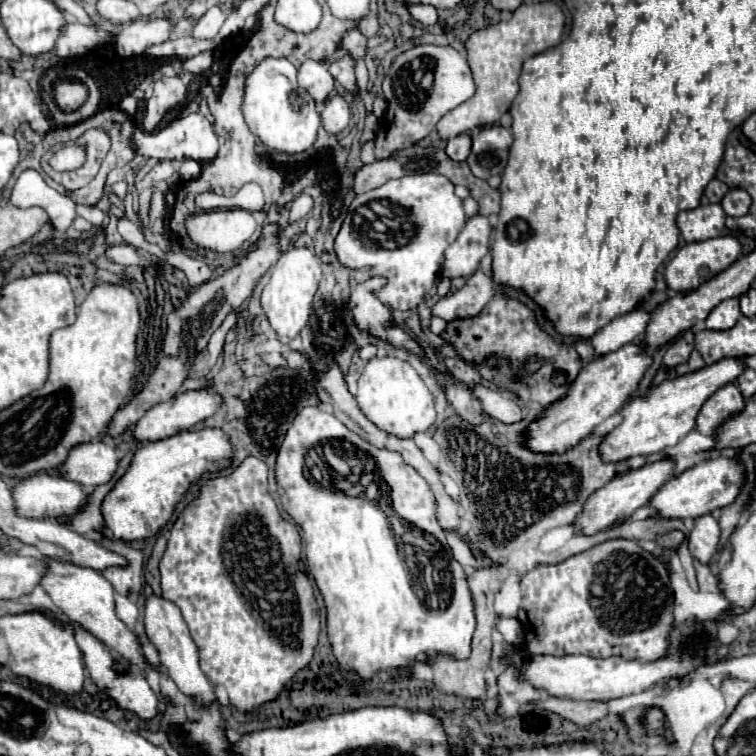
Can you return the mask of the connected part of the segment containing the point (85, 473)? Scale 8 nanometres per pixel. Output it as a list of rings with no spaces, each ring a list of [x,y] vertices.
[[[90,442],[74,446],[74,450],[70,450],[68,460],[60,466],[60,474],[66,480],[74,480],[82,486],[94,488],[110,482],[116,468],[118,468],[116,448],[104,442]]]

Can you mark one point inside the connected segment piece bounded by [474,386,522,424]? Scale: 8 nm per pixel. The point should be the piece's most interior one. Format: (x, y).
(499, 406)

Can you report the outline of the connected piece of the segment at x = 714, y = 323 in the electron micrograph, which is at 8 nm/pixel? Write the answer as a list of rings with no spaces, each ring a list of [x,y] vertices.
[[[738,298],[724,300],[724,302],[720,302],[720,304],[710,312],[710,316],[706,318],[706,328],[708,328],[708,330],[714,330],[714,332],[730,330],[730,328],[738,322],[740,316],[742,316],[742,312],[740,312],[740,302],[738,302]]]

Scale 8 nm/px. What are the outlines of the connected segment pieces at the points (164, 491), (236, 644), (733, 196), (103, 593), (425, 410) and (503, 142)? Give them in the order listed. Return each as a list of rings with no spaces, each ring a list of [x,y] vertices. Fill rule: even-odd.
[[[208,426],[182,430],[170,438],[140,446],[128,472],[116,482],[114,490],[102,504],[106,528],[112,532],[112,539],[131,542],[156,536],[172,518],[178,502],[186,496],[190,486],[196,484],[206,472],[214,476],[220,474],[220,470],[230,464],[232,454],[234,452],[226,432]]]
[[[246,458],[230,476],[218,476],[214,480],[208,480],[202,486],[200,498],[196,498],[176,520],[176,524],[170,530],[168,538],[168,548],[160,560],[160,576],[162,576],[162,598],[174,602],[180,606],[180,612],[190,628],[190,634],[198,646],[200,652],[200,666],[204,674],[210,678],[212,684],[220,684],[226,688],[230,704],[240,710],[240,712],[254,712],[258,706],[276,700],[286,684],[296,676],[296,672],[304,670],[310,666],[314,658],[314,650],[318,646],[318,630],[320,630],[320,614],[318,614],[318,604],[314,596],[314,588],[308,580],[308,576],[300,570],[300,550],[302,550],[302,540],[294,524],[286,522],[276,506],[276,502],[268,494],[268,468],[262,460],[258,458]]]
[[[734,188],[722,198],[720,204],[728,216],[744,216],[750,210],[750,194],[742,188]]]
[[[48,560],[50,568],[46,576],[42,578],[40,586],[50,594],[52,602],[60,612],[64,612],[72,622],[78,622],[84,630],[94,634],[98,640],[102,640],[110,650],[118,652],[128,662],[134,662],[134,666],[142,666],[142,672],[148,674],[150,670],[158,670],[156,664],[148,662],[146,656],[140,650],[138,634],[130,630],[118,616],[116,616],[116,600],[114,600],[114,588],[106,578],[102,578],[100,572],[90,568],[78,568],[72,564],[64,564],[60,560]]]
[[[386,356],[386,358],[372,358],[364,372],[358,378],[358,394],[356,402],[364,416],[396,438],[412,438],[418,432],[426,432],[436,422],[434,398],[418,376],[418,372],[410,366],[410,362]]]
[[[498,124],[480,128],[480,132],[472,136],[472,152],[466,160],[472,174],[482,180],[488,180],[494,174],[502,174],[512,142],[514,136],[508,128]]]

